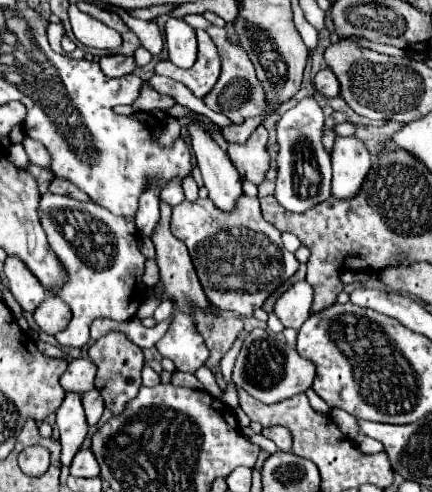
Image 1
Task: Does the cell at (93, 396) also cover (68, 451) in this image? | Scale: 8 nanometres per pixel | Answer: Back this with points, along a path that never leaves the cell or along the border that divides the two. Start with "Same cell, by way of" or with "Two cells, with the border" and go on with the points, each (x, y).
Two cells, with the border (81, 396), (82, 405), (89, 426)

